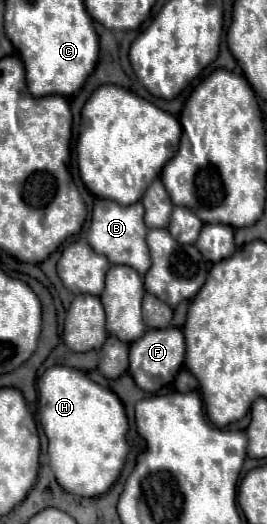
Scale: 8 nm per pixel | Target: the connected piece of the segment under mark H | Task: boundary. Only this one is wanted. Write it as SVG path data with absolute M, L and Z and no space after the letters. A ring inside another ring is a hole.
M67 365L49 367L37 389L39 421L49 441L49 465L57 483L79 497L103 495L121 475L129 455L129 421L119 397Z

